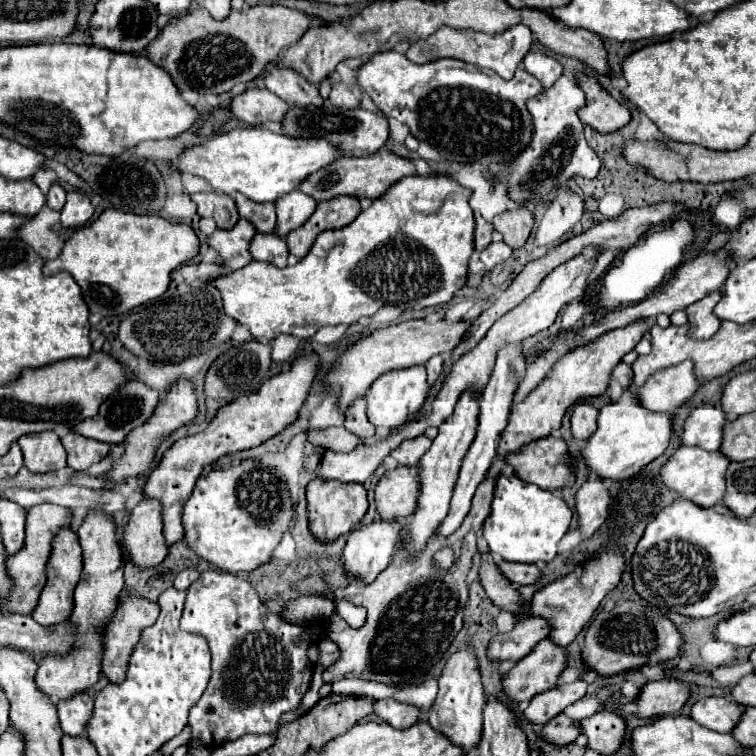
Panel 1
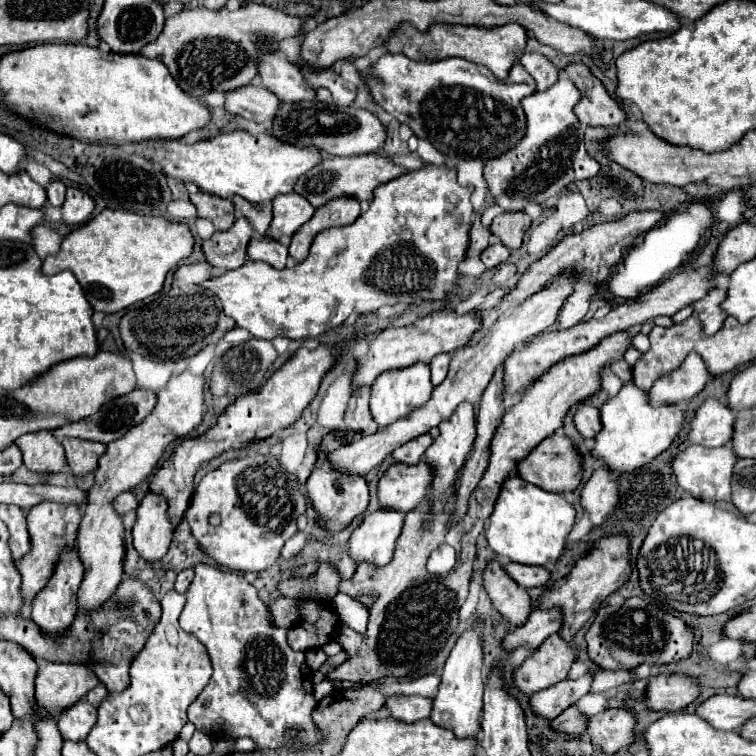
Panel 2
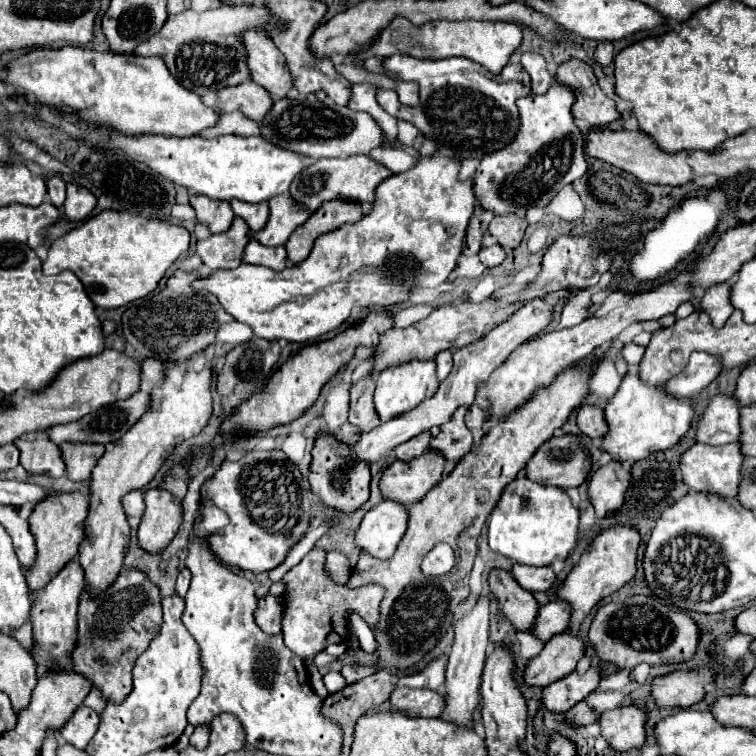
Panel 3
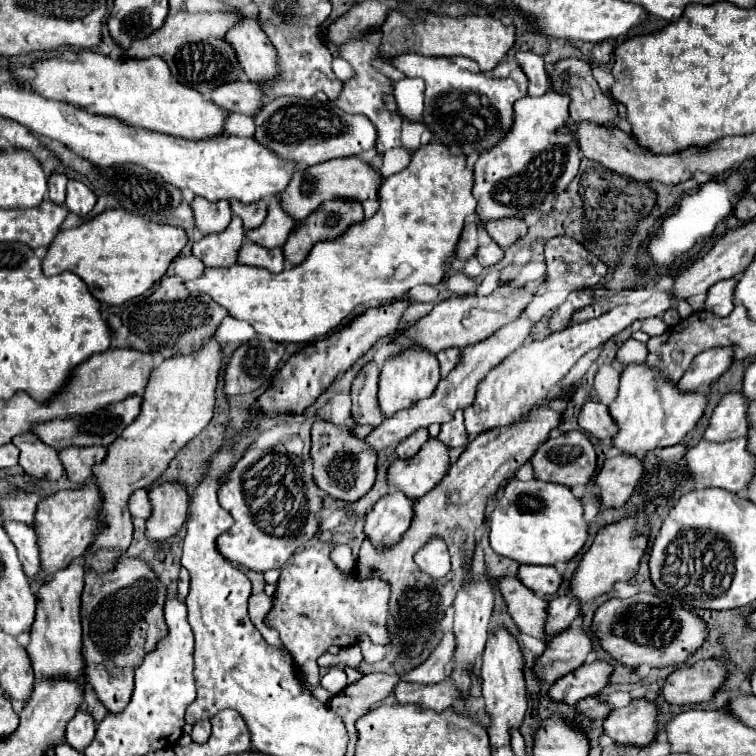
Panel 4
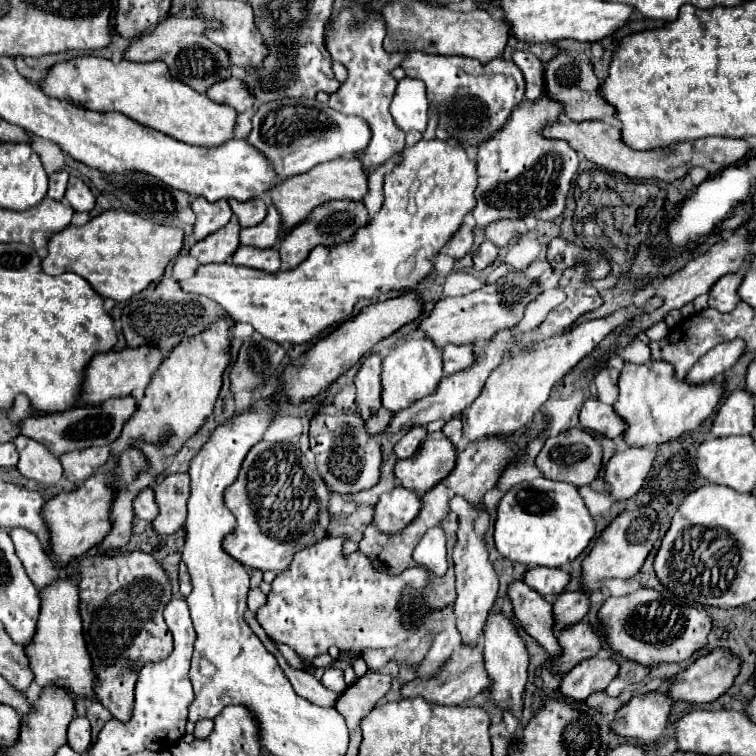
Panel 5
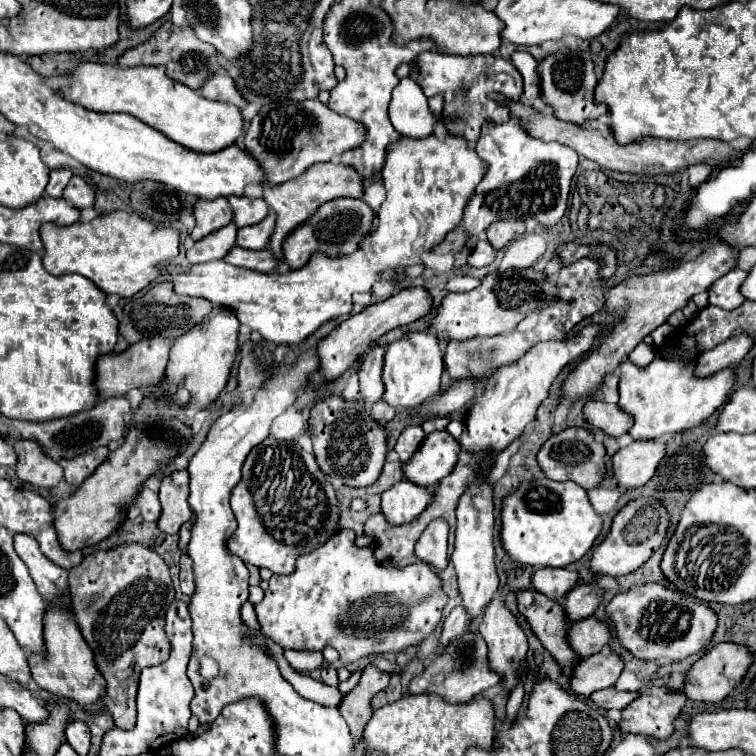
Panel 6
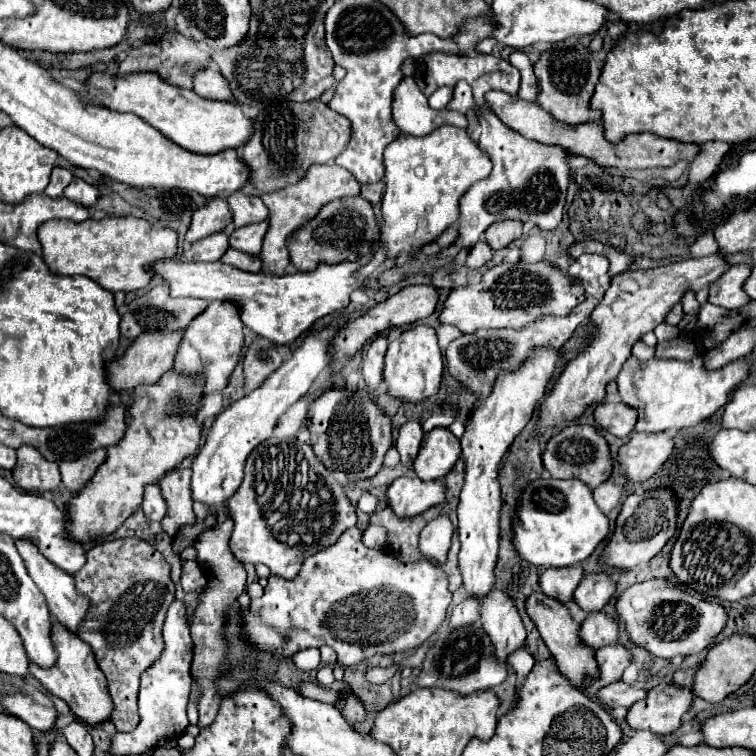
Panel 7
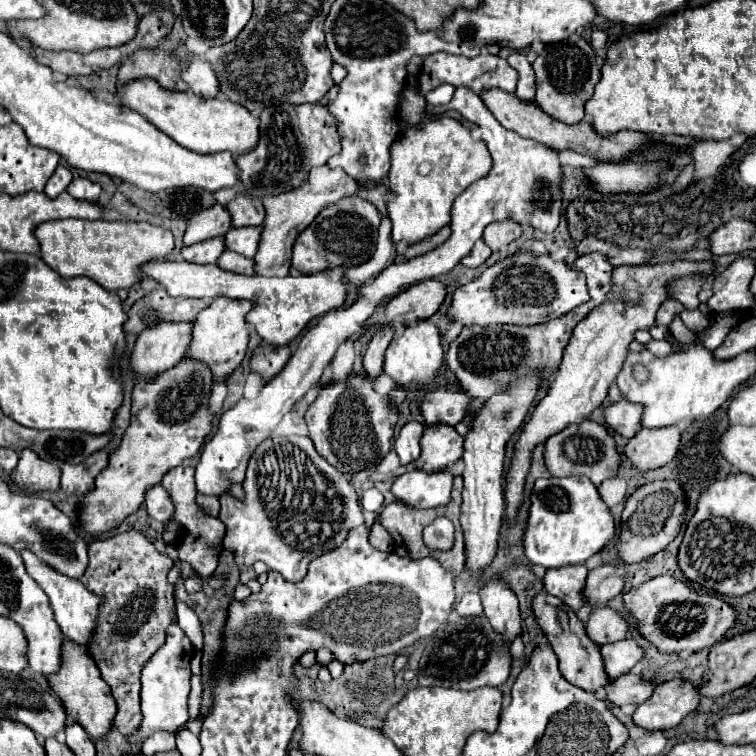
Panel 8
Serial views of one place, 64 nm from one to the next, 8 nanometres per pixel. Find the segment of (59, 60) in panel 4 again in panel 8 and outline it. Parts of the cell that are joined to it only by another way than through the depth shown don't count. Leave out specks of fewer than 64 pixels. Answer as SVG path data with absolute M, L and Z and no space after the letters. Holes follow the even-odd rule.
M134 80L120 92L122 104L142 114L156 128L176 140L180 146L196 153L209 154L228 150L232 156L256 148L260 138L260 120L244 106L224 98L200 98L192 92L164 92L154 80Z

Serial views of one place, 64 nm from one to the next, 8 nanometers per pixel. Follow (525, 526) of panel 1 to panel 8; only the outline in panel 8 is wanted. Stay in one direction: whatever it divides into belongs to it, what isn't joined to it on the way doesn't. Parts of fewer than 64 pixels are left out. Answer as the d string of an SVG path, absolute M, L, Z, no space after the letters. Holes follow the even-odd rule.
M584 476L538 478L530 506L528 528L524 534L526 558L544 568L584 564L616 536L614 516L602 502L598 488Z

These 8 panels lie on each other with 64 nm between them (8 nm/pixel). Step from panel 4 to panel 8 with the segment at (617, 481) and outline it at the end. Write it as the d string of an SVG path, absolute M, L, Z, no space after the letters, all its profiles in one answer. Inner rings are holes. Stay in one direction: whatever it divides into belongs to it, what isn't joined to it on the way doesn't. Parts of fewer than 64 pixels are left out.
M678 426L642 428L626 444L624 454L640 472L646 472L650 468L660 468L676 456L680 446L680 436L682 430Z

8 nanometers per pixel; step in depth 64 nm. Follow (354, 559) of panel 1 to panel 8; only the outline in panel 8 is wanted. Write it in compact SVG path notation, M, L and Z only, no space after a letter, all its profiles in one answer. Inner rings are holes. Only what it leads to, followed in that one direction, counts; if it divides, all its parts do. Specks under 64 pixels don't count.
M412 470L396 478L392 494L396 496L396 500L412 508L434 508L448 504L452 480L454 474L450 470L440 470L440 472Z

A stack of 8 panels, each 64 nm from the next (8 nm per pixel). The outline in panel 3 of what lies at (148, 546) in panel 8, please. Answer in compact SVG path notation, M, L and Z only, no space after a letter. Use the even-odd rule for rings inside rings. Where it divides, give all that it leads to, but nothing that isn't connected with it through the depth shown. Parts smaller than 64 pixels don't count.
M122 568L120 576L102 594L80 596L78 644L74 648L74 672L88 678L106 702L120 704L132 692L132 668L162 626L162 594L138 568Z

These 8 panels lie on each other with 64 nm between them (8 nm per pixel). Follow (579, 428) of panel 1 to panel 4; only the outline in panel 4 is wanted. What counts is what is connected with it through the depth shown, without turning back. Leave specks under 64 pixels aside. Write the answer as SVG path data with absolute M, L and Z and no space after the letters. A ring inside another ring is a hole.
M588 400L582 406L582 410L578 414L578 424L586 434L590 434L598 440L612 438L618 432L618 424L610 416L608 406L604 406L600 402L592 402L592 400Z

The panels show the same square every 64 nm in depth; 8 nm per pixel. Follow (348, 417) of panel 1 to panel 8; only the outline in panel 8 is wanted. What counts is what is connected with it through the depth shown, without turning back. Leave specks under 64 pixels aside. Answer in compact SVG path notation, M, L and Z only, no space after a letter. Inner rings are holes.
M384 324L378 328L374 338L368 342L366 352L364 352L364 368L368 378L378 378L382 374L382 364L384 364L384 352L394 338L394 324Z

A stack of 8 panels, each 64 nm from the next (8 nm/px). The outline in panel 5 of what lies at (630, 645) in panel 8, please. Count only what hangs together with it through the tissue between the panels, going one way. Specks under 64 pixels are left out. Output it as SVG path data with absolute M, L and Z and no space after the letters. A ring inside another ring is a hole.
M592 656L574 666L562 680L560 694L570 700L586 700L592 692L606 690L618 674L618 662L612 658Z

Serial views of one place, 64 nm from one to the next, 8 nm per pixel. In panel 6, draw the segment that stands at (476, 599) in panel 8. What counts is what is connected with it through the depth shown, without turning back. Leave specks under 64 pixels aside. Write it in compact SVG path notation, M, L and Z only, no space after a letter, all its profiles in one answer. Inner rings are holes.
M458 604L450 614L448 618L444 620L444 626L442 626L442 638L440 638L440 648L444 648L444 644L448 644L448 640L454 640L456 636L460 636L462 632L468 630L468 624L472 622L470 614L466 612L466 608L462 604Z

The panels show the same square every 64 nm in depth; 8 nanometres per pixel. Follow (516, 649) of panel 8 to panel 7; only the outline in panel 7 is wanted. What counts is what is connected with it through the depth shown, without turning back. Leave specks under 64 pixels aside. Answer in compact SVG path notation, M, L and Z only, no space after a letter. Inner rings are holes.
M524 648L519 649L508 657L508 663L512 665L517 675L516 689L520 688L526 680L526 676L532 670L535 660Z

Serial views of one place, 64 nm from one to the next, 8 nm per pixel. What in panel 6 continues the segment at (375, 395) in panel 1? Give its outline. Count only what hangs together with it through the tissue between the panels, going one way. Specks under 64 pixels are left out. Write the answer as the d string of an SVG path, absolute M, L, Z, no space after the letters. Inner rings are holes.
M430 330L422 332L410 332L404 338L392 342L386 346L386 356L384 356L384 400L394 406L394 408L410 408L418 406L424 400L436 396L440 392L440 376L444 370L442 364L442 352L438 348L438 338Z

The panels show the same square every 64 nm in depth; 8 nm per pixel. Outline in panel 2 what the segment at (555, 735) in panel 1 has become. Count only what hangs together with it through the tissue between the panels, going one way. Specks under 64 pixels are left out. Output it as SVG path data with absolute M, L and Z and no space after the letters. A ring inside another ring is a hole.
M570 706L568 710L564 710L558 718L552 720L552 728L570 736L580 736L588 726L588 718L584 714L580 714L578 706Z

